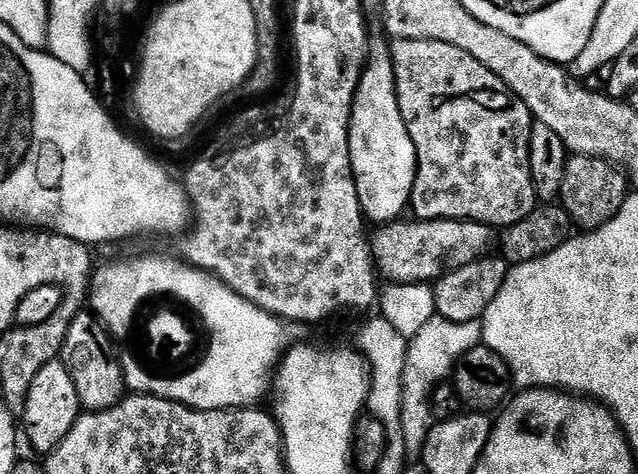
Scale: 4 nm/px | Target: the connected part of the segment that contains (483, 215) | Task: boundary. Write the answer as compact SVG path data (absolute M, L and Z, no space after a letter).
M396 40L394 44L389 52L395 69L395 100L402 128L417 151L410 212L421 221L476 221L492 227L514 227L527 220L537 209L530 175L533 118L529 107L489 67L457 47L436 41Z

